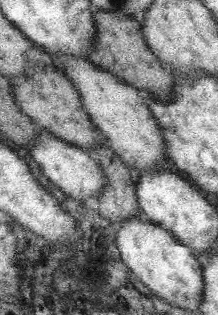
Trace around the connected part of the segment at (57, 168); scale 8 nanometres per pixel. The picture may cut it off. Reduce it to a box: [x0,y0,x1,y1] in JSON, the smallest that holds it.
[30,130,108,203]

